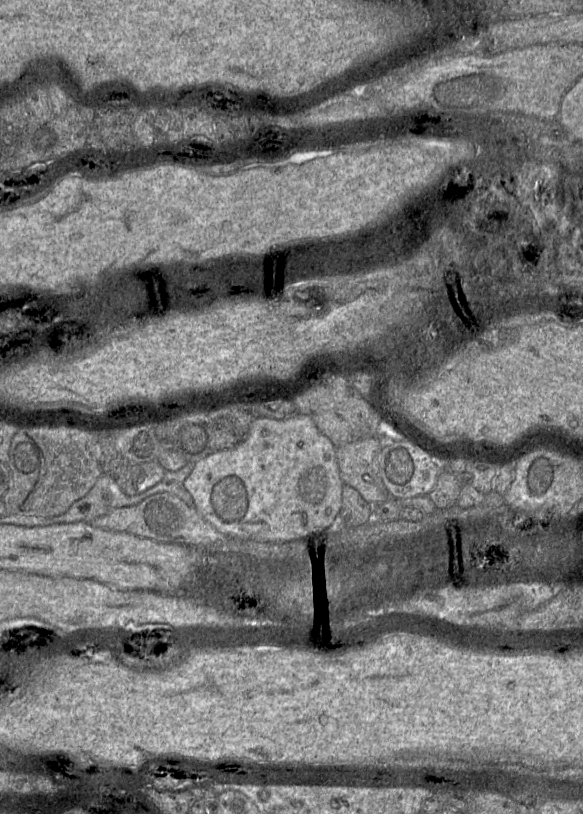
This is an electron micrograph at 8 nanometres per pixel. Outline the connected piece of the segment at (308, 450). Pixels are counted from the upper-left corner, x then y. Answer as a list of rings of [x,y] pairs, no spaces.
[[[298,413],[284,419],[259,417],[252,421],[247,435],[234,448],[211,453],[197,461],[184,481],[184,487],[191,494],[197,512],[225,536],[236,536],[240,539],[258,542],[289,542],[304,537],[313,537],[329,531],[341,510],[344,483],[340,477],[336,448],[332,441],[319,431],[313,419],[308,415]]]

